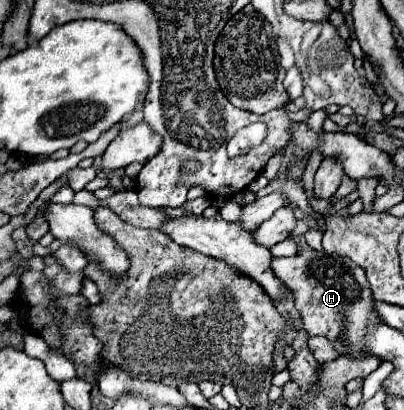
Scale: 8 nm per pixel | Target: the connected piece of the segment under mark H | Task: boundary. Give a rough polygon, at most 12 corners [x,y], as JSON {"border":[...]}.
{"border":[[307,248],[271,258],[309,334],[367,352],[365,272]]}

